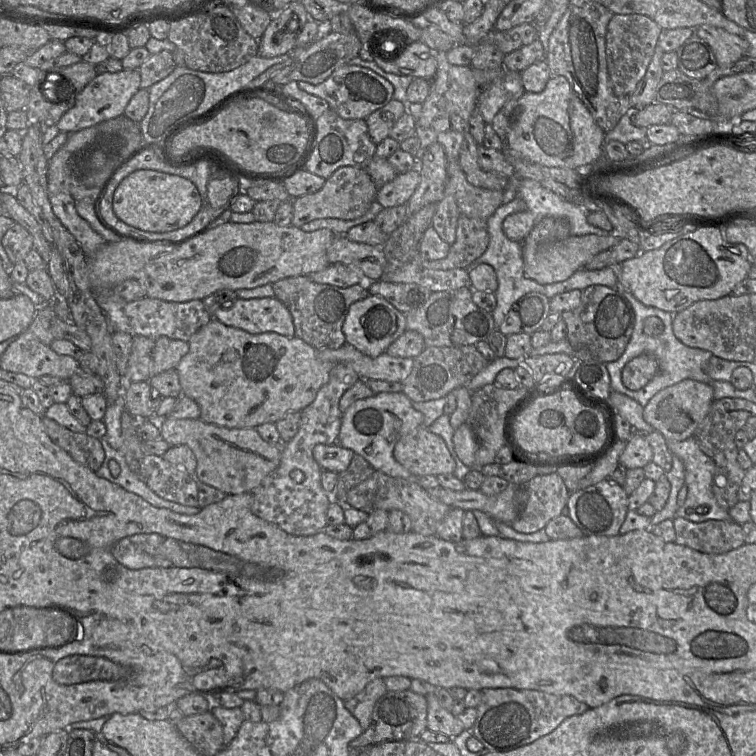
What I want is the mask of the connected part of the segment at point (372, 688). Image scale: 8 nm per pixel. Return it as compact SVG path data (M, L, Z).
M378 677L370 681L354 697L344 700L345 707L358 720L363 731L369 727L375 703L387 691L384 678Z

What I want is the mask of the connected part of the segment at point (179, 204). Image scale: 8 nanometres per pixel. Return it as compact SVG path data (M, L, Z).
M137 170L127 176L113 196L113 211L124 223L147 232L165 233L189 224L201 208L201 196L193 182L182 176L155 170Z

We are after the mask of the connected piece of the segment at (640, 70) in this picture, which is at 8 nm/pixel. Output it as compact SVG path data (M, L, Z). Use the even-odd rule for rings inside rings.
M613 14L606 32L606 58L612 89L617 96L629 96L644 77L659 41L662 28L642 14Z

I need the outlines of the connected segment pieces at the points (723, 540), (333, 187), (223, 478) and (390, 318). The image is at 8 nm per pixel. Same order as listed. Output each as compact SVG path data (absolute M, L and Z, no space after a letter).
M676 516L673 519L675 543L707 554L722 554L745 543L743 527L734 521L708 520L692 522Z
M354 166L340 167L325 180L323 187L315 193L292 198L293 218L291 224L301 228L304 224L320 218L353 220L364 215L376 200L378 187L367 170Z
M168 416L157 420L161 437L170 446L187 445L196 457L195 479L215 487L227 495L252 493L272 473L281 460L281 445L270 444L265 441L256 428L227 428L207 423L202 419L174 419Z
M369 295L356 301L349 307L342 326L346 344L370 357L378 357L406 330L406 314L396 309L390 302L379 295Z

